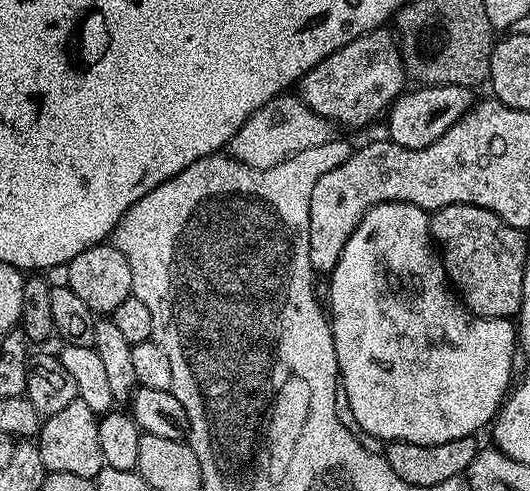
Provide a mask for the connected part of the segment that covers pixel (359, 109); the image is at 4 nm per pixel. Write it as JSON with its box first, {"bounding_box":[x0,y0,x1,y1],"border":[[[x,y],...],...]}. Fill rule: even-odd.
{"bounding_box":[300,26,408,128],"border":[[[383,26],[348,42],[348,46],[340,46],[340,50],[328,54],[328,58],[324,58],[324,62],[320,62],[315,68],[308,70],[308,74],[303,76],[300,81],[300,95],[302,101],[312,110],[316,110],[316,114],[320,114],[324,119],[338,126],[347,124],[350,128],[358,128],[361,124],[376,119],[381,112],[383,115],[390,105],[402,95],[407,84],[408,77],[402,61],[402,52],[398,49],[398,37],[389,27]]]}

